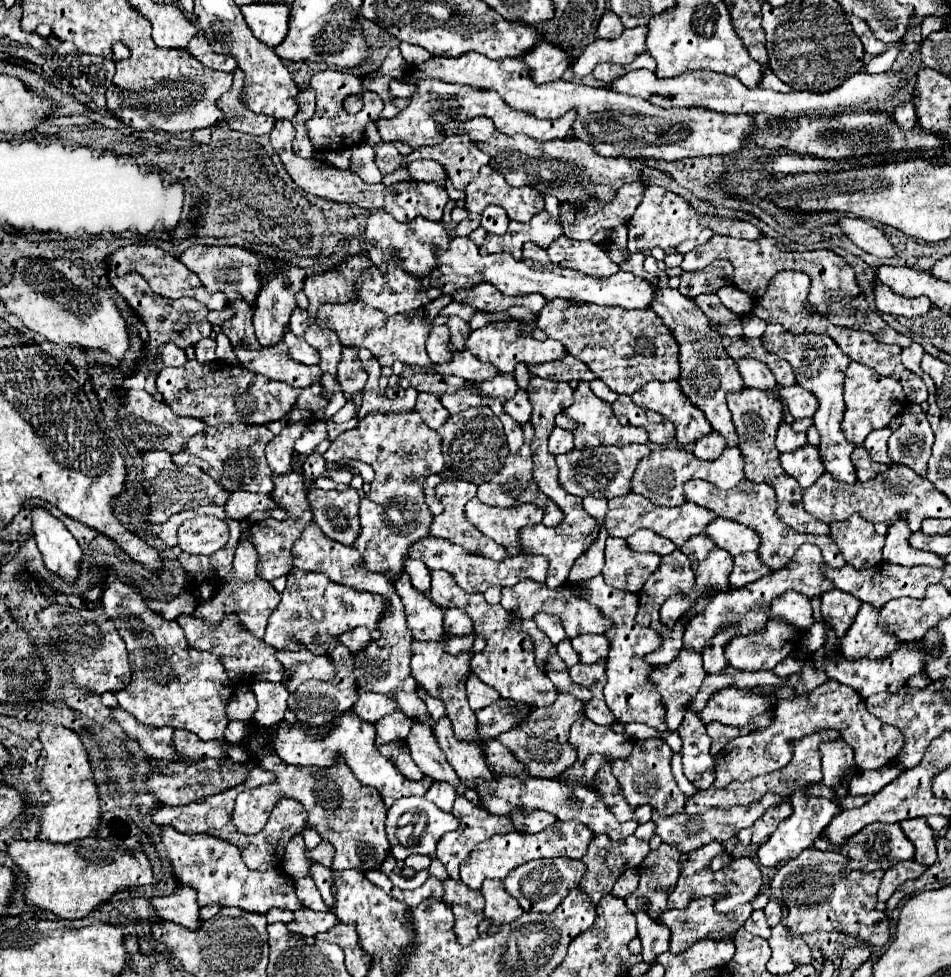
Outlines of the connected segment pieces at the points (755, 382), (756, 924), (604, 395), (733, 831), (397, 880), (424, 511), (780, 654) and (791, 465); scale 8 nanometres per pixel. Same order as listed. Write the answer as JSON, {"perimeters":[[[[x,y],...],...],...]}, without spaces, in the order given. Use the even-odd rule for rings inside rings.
{"perimeters":[[[[740,358],[738,362],[738,370],[744,378],[744,384],[748,388],[758,388],[758,390],[764,390],[764,392],[774,392],[780,400],[780,394],[776,390],[776,380],[772,376],[770,370],[766,370],[766,364],[758,362],[758,360],[752,360],[752,358]]],[[[754,910],[754,912],[750,914],[750,918],[746,920],[744,928],[746,928],[748,932],[760,936],[760,938],[766,938],[766,940],[770,938],[770,926],[766,924],[766,918],[764,918],[764,912],[762,912],[762,910]]],[[[594,380],[594,382],[590,382],[590,388],[592,388],[592,392],[594,392],[600,400],[606,400],[606,402],[610,402],[610,404],[618,398],[618,394],[612,392],[606,384],[602,384],[602,380]]],[[[762,800],[758,804],[750,804],[750,806],[734,806],[730,810],[724,808],[712,808],[706,814],[698,814],[698,816],[688,816],[688,814],[672,814],[672,816],[660,816],[658,812],[652,814],[652,820],[656,824],[656,834],[662,838],[662,842],[676,846],[682,854],[690,854],[694,850],[698,850],[704,844],[710,842],[720,842],[724,844],[726,840],[730,840],[732,836],[736,836],[740,830],[750,828],[750,824],[754,824],[754,820],[758,820],[762,814],[766,812],[766,808],[762,808]]],[[[428,870],[417,872],[415,876],[410,879],[405,879],[394,873],[391,873],[389,877],[395,886],[404,890],[413,890],[420,887],[426,881],[429,877],[429,872]]],[[[388,412],[366,414],[356,428],[342,432],[330,442],[324,458],[328,464],[344,454],[350,460],[362,460],[374,468],[370,492],[360,500],[360,538],[354,548],[364,556],[364,568],[374,572],[402,572],[402,562],[408,558],[410,544],[430,536],[430,520],[434,514],[424,502],[424,480],[430,474],[444,470],[442,438],[428,428],[418,412]]],[[[772,616],[764,632],[730,640],[726,646],[726,658],[730,666],[738,670],[772,670],[800,648],[800,640],[802,632],[794,630],[790,624],[782,624],[778,616]]],[[[804,444],[804,448],[794,452],[784,452],[780,462],[786,474],[796,478],[802,488],[810,488],[824,474],[824,466],[818,458],[818,448],[812,444]]]]}

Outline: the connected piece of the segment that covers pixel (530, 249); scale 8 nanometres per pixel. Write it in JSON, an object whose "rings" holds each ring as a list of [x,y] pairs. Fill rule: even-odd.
{"rings":[[[524,244],[524,258],[536,260],[536,262],[540,262],[540,264],[546,264],[546,262],[548,262],[544,248],[538,248],[536,244]]]}

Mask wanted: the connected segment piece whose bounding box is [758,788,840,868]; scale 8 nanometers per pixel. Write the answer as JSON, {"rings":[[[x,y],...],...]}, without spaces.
{"rings":[[[804,788],[796,790],[794,796],[790,798],[792,806],[794,806],[794,814],[786,820],[782,820],[782,824],[778,824],[776,832],[770,836],[770,840],[766,840],[760,848],[758,848],[758,860],[762,866],[766,868],[774,868],[778,862],[784,860],[792,860],[794,856],[798,856],[802,850],[812,848],[814,840],[820,836],[820,832],[830,824],[832,816],[836,816],[840,812],[838,802],[830,800],[830,798],[808,798],[804,796]]]}

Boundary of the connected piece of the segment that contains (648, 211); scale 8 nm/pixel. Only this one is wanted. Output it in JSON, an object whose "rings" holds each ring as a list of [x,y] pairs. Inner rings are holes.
{"rings":[[[648,186],[644,192],[644,198],[638,206],[638,210],[634,212],[634,216],[628,222],[628,234],[630,234],[630,226],[636,226],[636,240],[628,240],[628,250],[634,252],[646,252],[660,246],[666,251],[664,262],[666,265],[679,265],[682,261],[682,254],[668,254],[672,249],[677,249],[682,240],[690,238],[696,240],[698,234],[704,228],[710,228],[714,234],[722,234],[722,236],[734,236],[734,238],[744,238],[744,240],[758,240],[760,238],[760,230],[756,226],[752,226],[750,222],[742,222],[742,220],[726,220],[726,218],[716,218],[716,216],[702,216],[696,210],[692,210],[692,206],[680,198],[678,194],[666,192],[660,186]]]}

